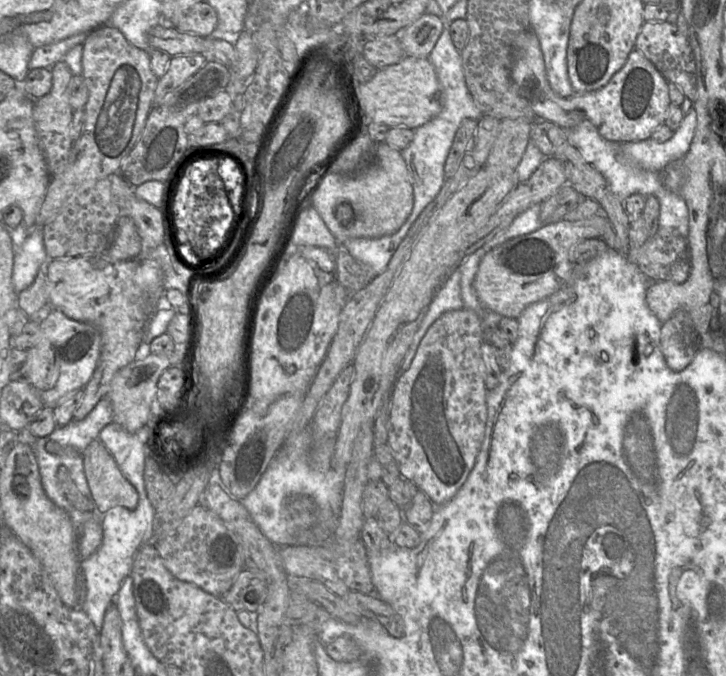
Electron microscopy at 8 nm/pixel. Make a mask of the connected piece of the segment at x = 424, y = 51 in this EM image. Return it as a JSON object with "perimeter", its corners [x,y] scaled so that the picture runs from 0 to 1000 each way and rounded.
{"perimeter":[[[590,19],[581,21],[550,50],[558,81],[591,86],[610,44],[607,25]]]}

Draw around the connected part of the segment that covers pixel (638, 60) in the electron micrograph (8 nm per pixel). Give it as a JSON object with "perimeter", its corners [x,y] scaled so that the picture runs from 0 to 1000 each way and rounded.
{"perimeter":[[[729,41],[707,64],[704,117],[740,173],[763,180],[777,192],[803,179],[814,180],[837,209],[865,212],[890,207],[915,183],[923,157],[920,121],[902,98],[879,74],[872,72],[858,99],[824,133],[773,143],[758,127],[744,62]]]}

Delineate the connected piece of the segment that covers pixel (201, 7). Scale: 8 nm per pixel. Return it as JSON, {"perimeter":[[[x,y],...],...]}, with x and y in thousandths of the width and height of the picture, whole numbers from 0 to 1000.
{"perimeter":[[[280,1],[267,7],[249,30],[237,38],[252,49],[288,55],[298,44],[299,33],[298,15]]]}

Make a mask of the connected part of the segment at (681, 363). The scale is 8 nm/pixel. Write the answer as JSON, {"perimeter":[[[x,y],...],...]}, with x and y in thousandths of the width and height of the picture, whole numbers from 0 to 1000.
{"perimeter":[[[931,460],[912,479],[909,516],[927,549],[939,549],[953,534],[961,518],[961,500],[945,460]]]}

